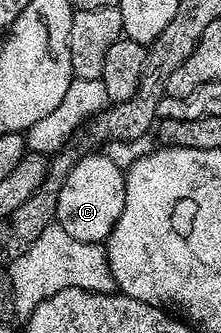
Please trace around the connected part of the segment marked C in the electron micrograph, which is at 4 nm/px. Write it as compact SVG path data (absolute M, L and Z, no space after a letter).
M107 153L81 154L58 193L55 226L66 229L66 233L78 241L104 243L122 213L122 205L126 203L125 174L125 168L119 167Z

